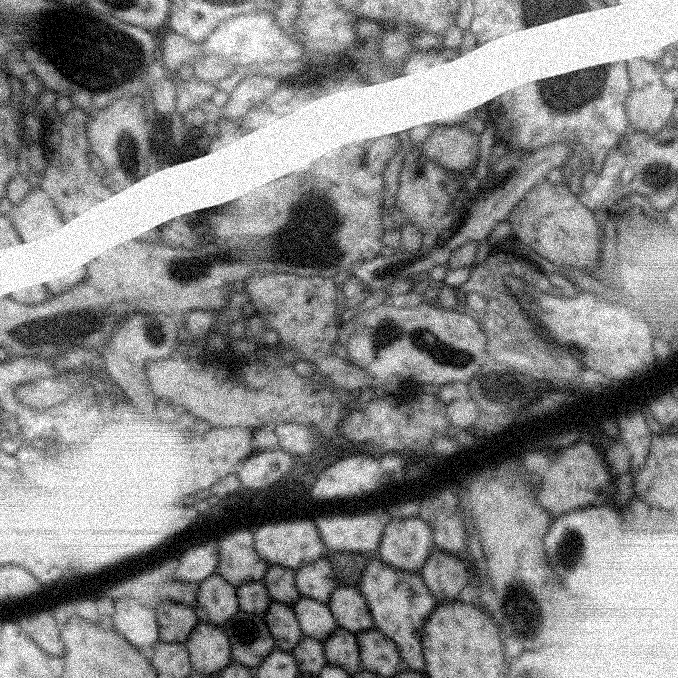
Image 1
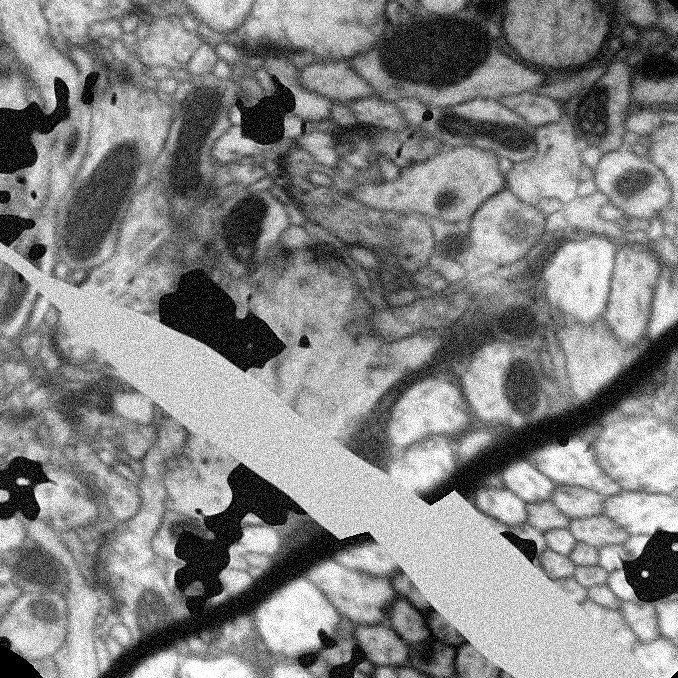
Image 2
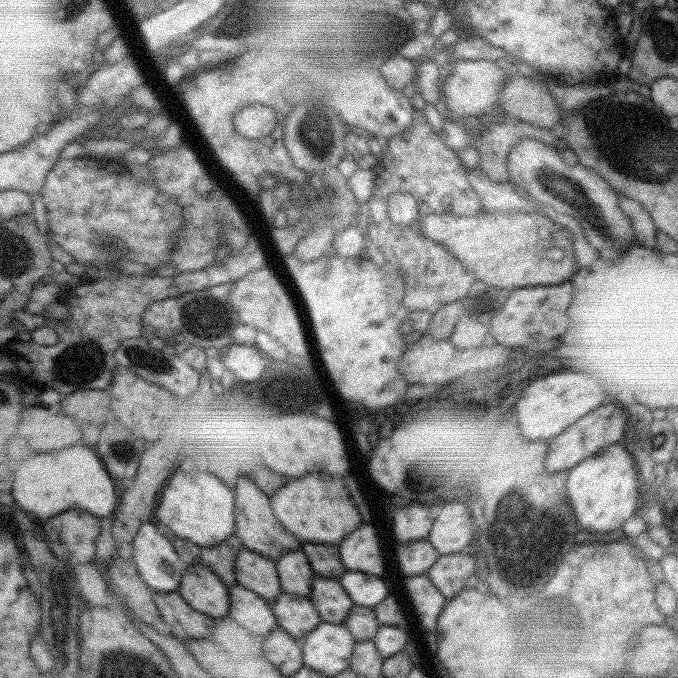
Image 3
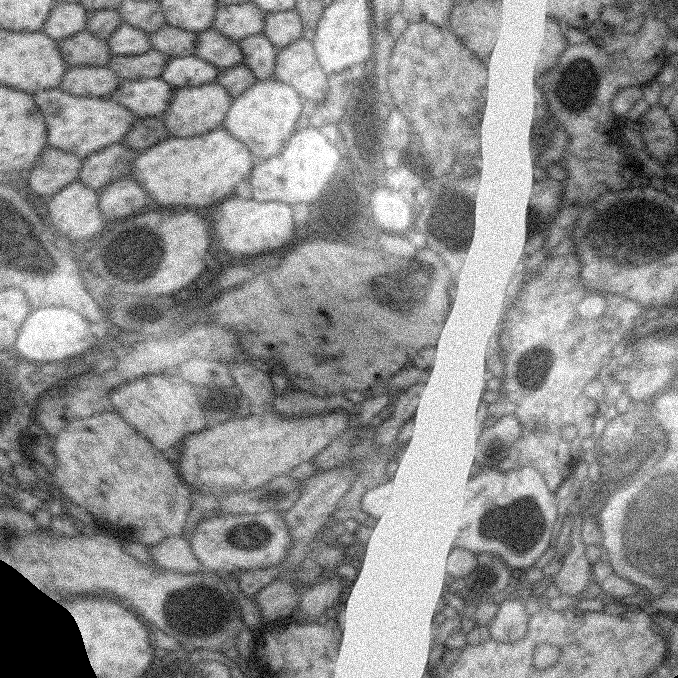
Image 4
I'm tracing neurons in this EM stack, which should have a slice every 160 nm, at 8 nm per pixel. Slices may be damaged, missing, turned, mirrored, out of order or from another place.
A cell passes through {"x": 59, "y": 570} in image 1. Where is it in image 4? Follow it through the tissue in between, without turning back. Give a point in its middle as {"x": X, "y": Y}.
{"x": 565, "y": 2}

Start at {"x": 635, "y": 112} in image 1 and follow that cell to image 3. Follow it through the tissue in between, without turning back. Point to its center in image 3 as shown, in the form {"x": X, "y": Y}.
{"x": 664, "y": 50}

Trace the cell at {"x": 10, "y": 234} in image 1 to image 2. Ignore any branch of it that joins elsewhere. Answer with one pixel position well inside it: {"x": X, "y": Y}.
{"x": 4, "y": 531}

